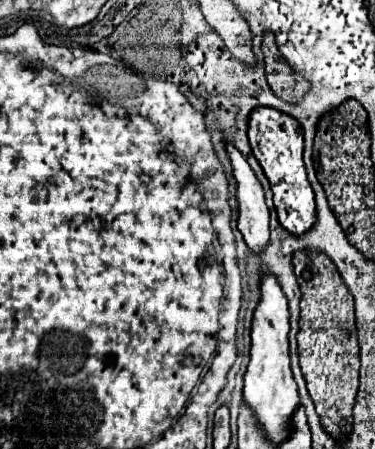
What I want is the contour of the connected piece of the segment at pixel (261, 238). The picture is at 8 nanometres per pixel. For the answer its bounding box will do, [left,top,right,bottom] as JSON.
[224,141,268,251]

